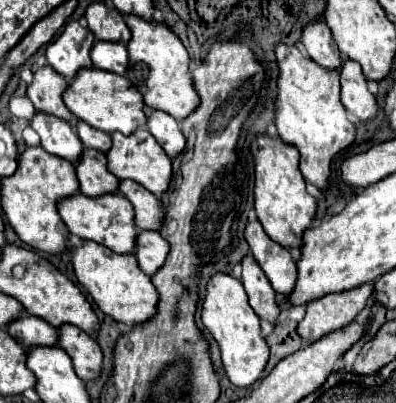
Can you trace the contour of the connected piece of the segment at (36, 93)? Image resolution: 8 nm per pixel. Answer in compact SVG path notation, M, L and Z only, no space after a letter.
M45 65L33 75L33 83L27 89L27 97L33 101L37 111L55 115L67 121L69 125L73 125L75 129L79 119L73 117L73 113L69 113L69 109L63 103L63 93L67 87L69 87L69 81L59 73L55 73L49 65Z

